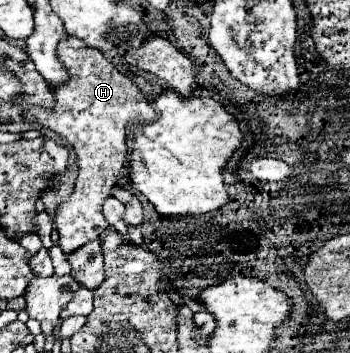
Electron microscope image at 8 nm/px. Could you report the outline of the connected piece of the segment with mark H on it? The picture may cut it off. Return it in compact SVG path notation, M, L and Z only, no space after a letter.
M66 37L58 45L58 55L70 71L70 83L54 89L56 107L44 111L42 107L32 107L26 115L28 123L40 123L60 137L64 137L78 155L80 173L76 179L74 193L66 203L56 209L54 223L60 231L60 249L64 255L74 253L88 241L98 239L108 223L102 215L102 203L116 185L118 175L128 165L126 151L126 123L140 123L154 119L152 105L142 97L134 81L122 75L100 51L88 47L78 37Z

